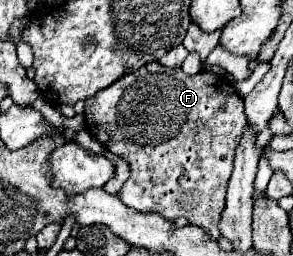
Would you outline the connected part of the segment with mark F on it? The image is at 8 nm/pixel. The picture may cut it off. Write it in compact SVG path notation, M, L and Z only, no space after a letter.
M148 63L140 71L124 75L106 91L98 91L98 95L86 99L84 119L84 129L108 151L124 157L130 165L132 175L118 193L124 205L138 211L158 211L170 221L186 217L190 225L204 229L210 239L220 239L218 223L224 211L226 185L232 175L234 149L238 145L238 135L242 135L242 127L246 125L244 101L226 77L218 77L208 71L186 75L182 69Z

